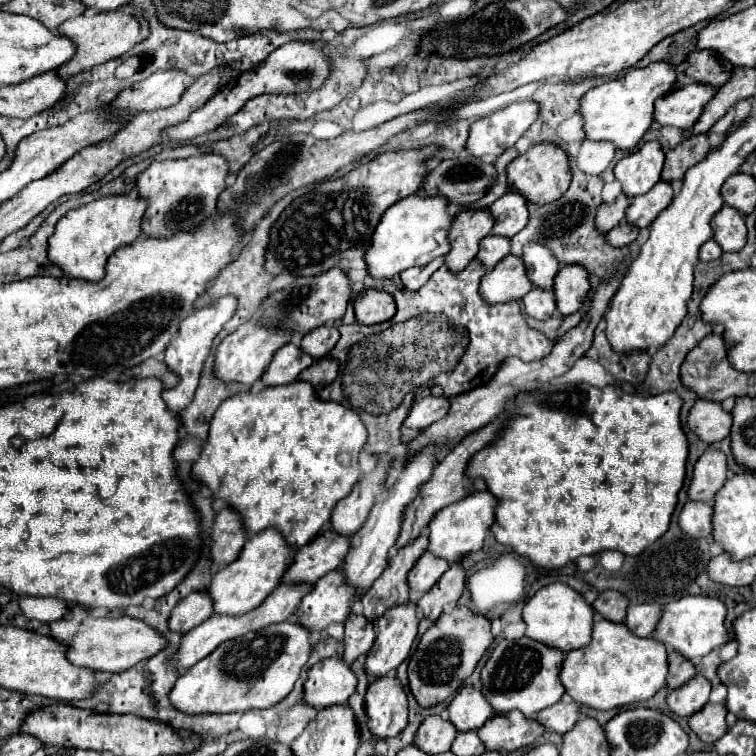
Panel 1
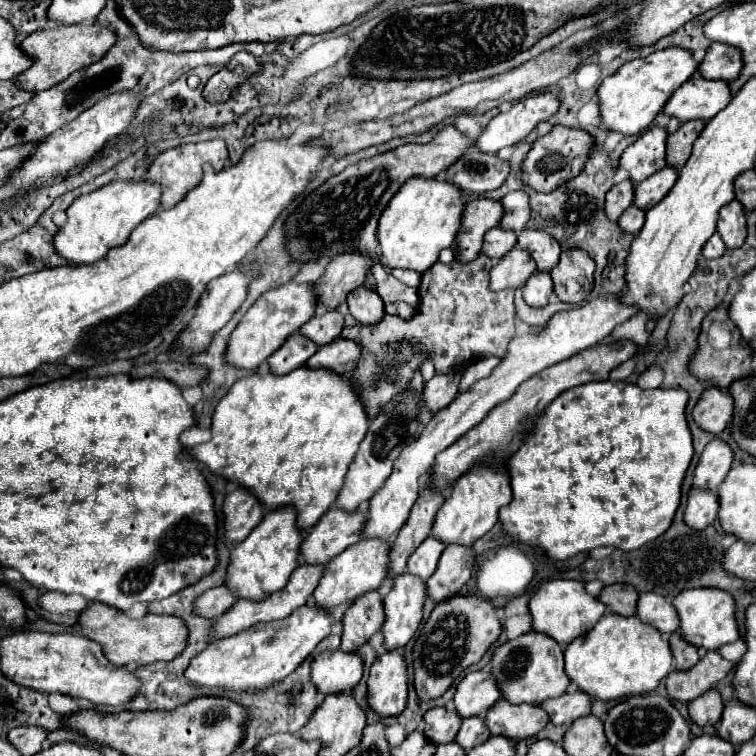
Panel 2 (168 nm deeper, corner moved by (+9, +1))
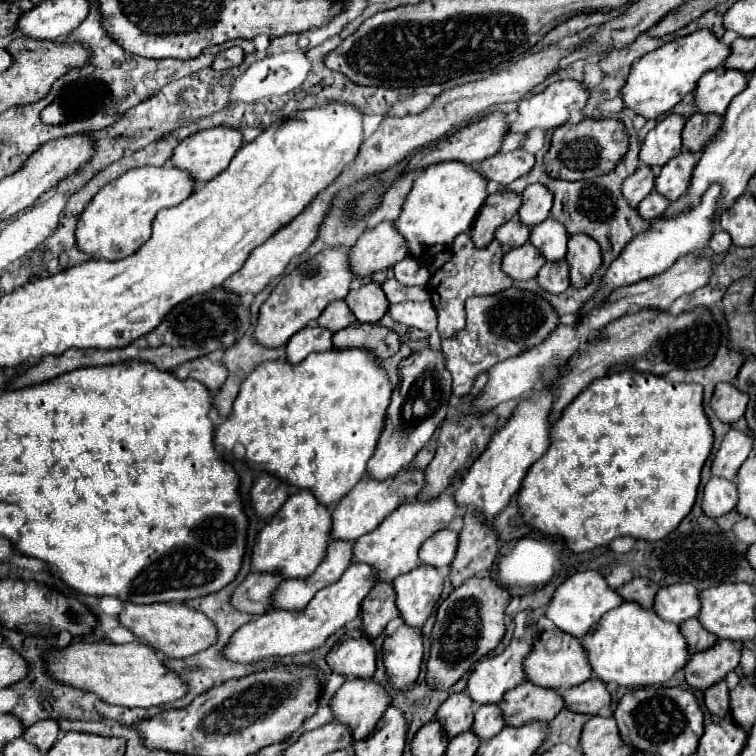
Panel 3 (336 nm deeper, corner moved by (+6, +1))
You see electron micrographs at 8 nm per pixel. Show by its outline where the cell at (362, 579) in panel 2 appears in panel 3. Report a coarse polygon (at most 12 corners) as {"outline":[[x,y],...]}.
{"outline":[[454,485],[400,505],[354,543],[354,563],[392,583],[462,511]]}

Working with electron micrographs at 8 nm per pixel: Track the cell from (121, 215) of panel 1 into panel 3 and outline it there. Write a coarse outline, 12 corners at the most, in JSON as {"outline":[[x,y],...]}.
{"outline":[[172,165],[138,167],[84,209],[78,247],[124,259],[194,193]]}

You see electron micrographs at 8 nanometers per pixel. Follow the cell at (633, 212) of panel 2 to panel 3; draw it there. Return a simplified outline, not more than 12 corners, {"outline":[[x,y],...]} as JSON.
{"outline":[[652,191],[640,205],[638,213],[654,221],[670,201]]}

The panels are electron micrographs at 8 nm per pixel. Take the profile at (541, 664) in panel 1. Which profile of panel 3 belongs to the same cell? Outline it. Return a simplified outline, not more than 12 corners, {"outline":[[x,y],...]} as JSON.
{"outline":[[544,631],[526,681],[548,689],[592,677],[580,639]]}

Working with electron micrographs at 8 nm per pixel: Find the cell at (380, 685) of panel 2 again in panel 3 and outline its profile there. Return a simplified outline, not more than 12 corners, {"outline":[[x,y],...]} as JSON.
{"outline":[[404,623],[382,649],[390,683],[408,689],[424,659],[422,629]]}

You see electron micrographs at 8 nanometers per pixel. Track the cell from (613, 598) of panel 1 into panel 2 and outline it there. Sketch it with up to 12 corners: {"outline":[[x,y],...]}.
{"outline":[[609,585],[597,597],[611,613],[635,615],[637,591]]}

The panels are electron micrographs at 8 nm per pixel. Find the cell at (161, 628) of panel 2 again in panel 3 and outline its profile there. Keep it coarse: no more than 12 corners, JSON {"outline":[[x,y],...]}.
{"outline":[[124,603],[120,623],[172,659],[216,643],[184,603]]}

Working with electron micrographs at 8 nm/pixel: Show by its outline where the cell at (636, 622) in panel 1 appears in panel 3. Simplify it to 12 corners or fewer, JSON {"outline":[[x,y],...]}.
{"outline":[[688,583],[662,587],[654,611],[680,625],[700,611],[700,591]]}

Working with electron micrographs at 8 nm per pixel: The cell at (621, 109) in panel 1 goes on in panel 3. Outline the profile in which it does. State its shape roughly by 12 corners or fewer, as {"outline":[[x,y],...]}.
{"outline":[[710,29],[632,65],[624,107],[668,113],[730,55]]}

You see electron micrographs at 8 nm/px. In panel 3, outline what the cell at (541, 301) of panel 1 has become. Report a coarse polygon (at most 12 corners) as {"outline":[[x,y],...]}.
{"outline":[[566,259],[548,261],[538,283],[548,293],[562,293],[570,285]]}

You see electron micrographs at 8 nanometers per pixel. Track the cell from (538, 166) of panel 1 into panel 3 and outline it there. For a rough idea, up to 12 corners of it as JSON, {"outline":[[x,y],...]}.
{"outline":[[582,119],[552,135],[554,179],[610,173],[628,151],[620,119]]}

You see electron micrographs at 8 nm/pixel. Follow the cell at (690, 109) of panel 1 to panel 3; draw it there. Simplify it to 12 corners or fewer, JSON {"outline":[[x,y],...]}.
{"outline":[[718,67],[698,81],[702,113],[724,115],[748,85],[744,71]]}

